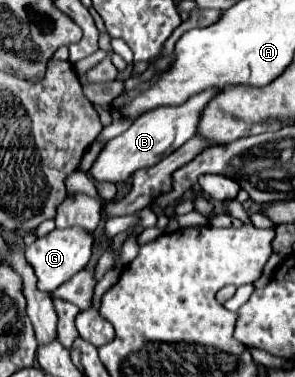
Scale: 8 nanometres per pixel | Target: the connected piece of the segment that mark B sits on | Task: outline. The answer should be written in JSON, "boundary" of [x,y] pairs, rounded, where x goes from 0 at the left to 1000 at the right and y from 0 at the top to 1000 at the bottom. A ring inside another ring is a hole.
{"boundary":[[[705,236],[698,247],[678,247],[671,257],[651,257],[644,268],[631,268],[631,279],[603,279],[590,289],[576,289],[576,284],[508,289],[508,300],[475,305],[414,358],[373,369],[353,385],[353,395],[339,401],[339,411],[325,416],[325,427],[312,432],[298,459],[325,480],[407,485],[407,480],[434,480],[434,469],[454,454],[549,427],[549,416],[569,416],[590,395],[603,395],[617,379],[631,379],[637,369],[658,363],[678,294],[712,268],[712,257],[732,247],[739,247],[739,236]]]}

